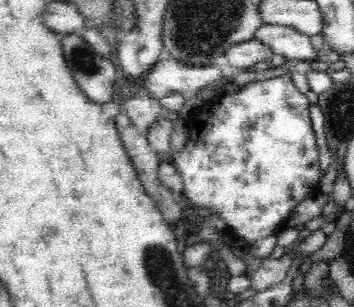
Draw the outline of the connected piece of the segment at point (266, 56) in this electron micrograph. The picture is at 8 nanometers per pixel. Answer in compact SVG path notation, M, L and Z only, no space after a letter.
M255 37L251 41L245 41L227 49L225 57L233 67L237 67L239 70L250 69L259 61L269 63L273 57L273 48L263 44Z

